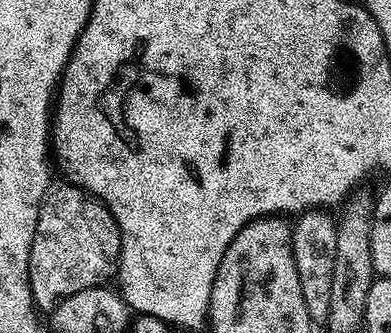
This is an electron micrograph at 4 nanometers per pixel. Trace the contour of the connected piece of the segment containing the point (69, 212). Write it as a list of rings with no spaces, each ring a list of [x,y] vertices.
[[[56,186],[39,207],[30,245],[27,277],[36,306],[45,311],[62,298],[106,284],[118,272],[120,231],[107,207],[79,186]]]

